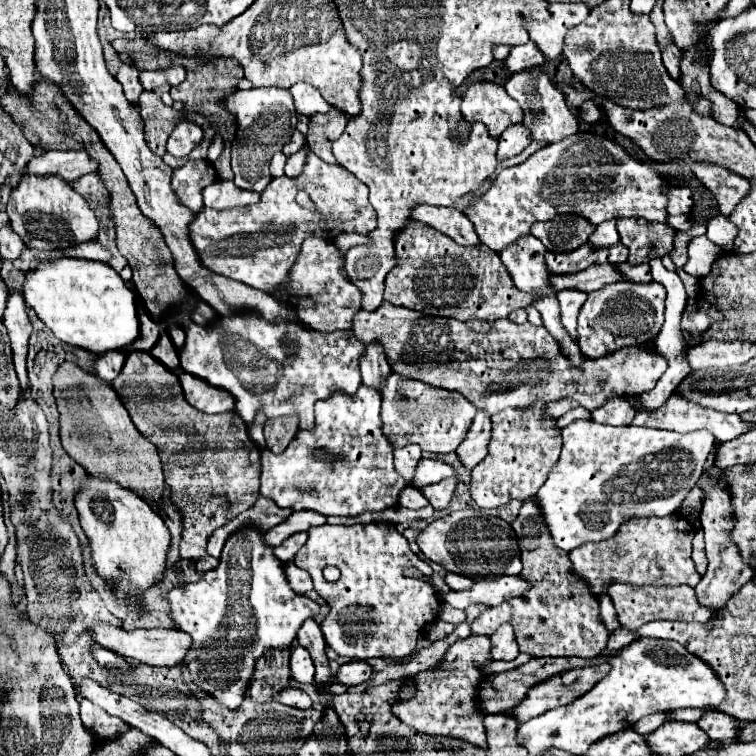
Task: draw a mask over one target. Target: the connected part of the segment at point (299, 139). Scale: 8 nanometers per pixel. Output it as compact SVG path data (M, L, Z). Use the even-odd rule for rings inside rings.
M295 130L295 132L291 134L291 138L289 138L289 142L283 146L283 150L281 150L281 152L289 158L291 154L299 152L303 146L305 146L305 136L303 136L299 130Z

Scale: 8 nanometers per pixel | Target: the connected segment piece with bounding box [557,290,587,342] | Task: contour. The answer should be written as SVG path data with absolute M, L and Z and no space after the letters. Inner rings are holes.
M561 290L557 294L557 300L561 308L561 324L569 334L569 338L577 342L577 316L583 302L587 300L587 294L579 294L577 290Z

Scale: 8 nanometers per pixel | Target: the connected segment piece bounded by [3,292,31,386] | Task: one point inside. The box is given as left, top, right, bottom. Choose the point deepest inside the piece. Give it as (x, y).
(15, 319)

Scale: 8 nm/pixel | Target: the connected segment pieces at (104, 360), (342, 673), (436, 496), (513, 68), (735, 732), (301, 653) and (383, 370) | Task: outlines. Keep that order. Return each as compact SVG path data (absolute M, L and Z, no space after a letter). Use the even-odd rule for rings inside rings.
M115 350L115 352L107 352L103 354L97 362L95 362L95 374L107 382L115 380L125 364L125 352L123 350Z
M351 660L337 672L337 682L345 686L357 686L370 678L372 670L365 660Z
M451 476L451 478L443 478L435 484L429 484L429 486L423 486L421 488L421 494L429 500L429 504L435 508L435 510L443 510L447 508L449 500L451 500L451 494L455 490L455 484L457 484L457 478Z
M527 42L511 48L509 56L503 60L503 72L515 74L527 66L541 66L541 64L543 64L543 56L539 54L539 50L535 50L533 42Z
M719 712L705 714L699 720L699 728L705 730L711 740L717 740L717 742L725 742L725 740L735 742L741 738L739 724L735 722L735 718L731 718L727 714L719 714Z
M297 646L291 652L291 678L301 684L313 684L313 676L315 676L315 666L311 662L311 656L307 654L307 650Z
M379 342L365 344L365 352L359 358L359 364L361 364L361 374L363 374L363 384L367 386L379 388L381 380L387 378L387 374L391 372L391 366Z

